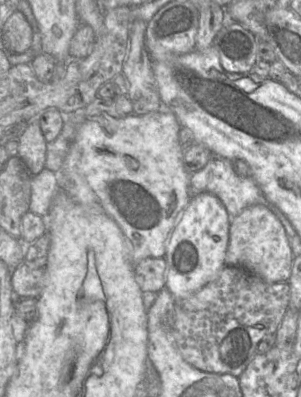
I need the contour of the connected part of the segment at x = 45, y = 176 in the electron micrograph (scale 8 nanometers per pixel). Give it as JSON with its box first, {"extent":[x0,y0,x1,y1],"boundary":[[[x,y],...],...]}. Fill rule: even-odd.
{"extent":[29,168,59,218],"boundary":[[[44,168],[38,174],[32,175],[29,211],[47,218],[51,202],[59,190],[57,173]]]}

